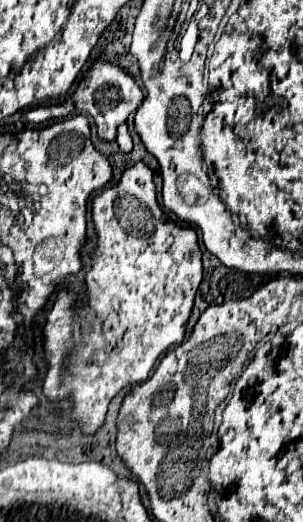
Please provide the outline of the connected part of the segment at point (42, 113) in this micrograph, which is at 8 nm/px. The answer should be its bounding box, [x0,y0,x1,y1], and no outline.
[25,58,143,140]

